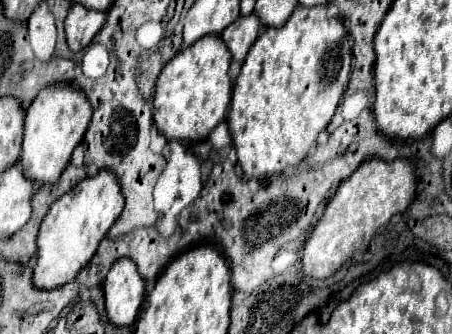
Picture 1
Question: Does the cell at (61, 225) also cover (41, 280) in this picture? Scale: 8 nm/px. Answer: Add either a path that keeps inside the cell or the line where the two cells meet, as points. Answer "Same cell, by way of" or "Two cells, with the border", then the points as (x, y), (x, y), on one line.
Same cell, by way of (65, 253)

